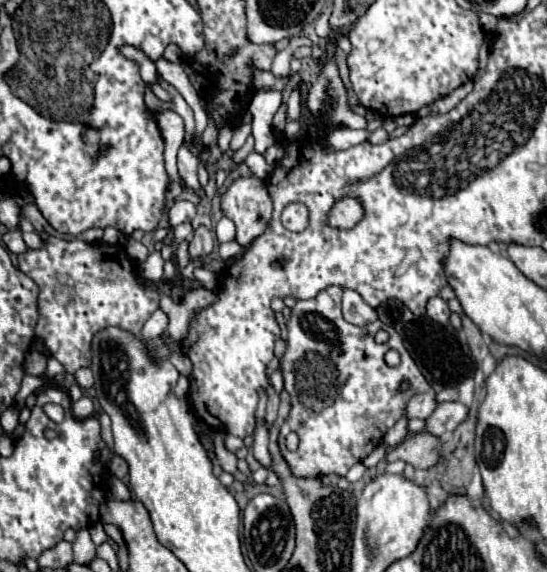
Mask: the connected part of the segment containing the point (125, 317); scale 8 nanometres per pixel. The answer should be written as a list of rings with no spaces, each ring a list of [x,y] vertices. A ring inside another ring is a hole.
[[[45,235],[47,245],[43,249],[29,249],[19,255],[19,269],[29,275],[39,285],[39,321],[35,327],[35,335],[45,339],[45,349],[49,355],[53,355],[67,373],[75,373],[81,367],[91,365],[91,339],[97,331],[105,327],[119,327],[125,331],[131,331],[133,335],[141,333],[141,327],[145,321],[153,315],[153,311],[159,309],[159,293],[145,287],[139,277],[135,275],[133,263],[115,245],[103,245],[103,243],[85,243],[79,239],[63,241],[55,237]]]

